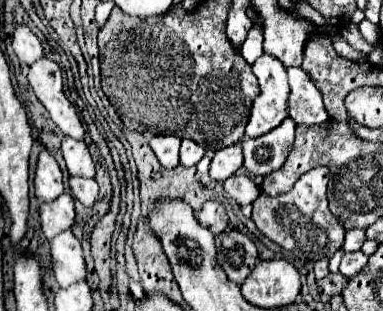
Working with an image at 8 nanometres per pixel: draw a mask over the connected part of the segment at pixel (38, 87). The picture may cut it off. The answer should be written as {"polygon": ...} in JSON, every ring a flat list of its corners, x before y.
{"polygon":[[48,58,38,60,30,66,28,72,30,86,36,94,36,98,44,104,44,108,50,112,50,118,54,124,66,134,76,140,84,140,84,126,76,114,76,108,70,104,70,100,64,96,60,66]]}

